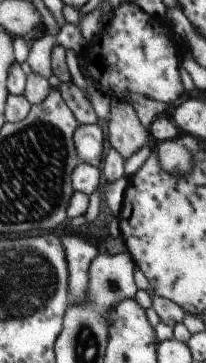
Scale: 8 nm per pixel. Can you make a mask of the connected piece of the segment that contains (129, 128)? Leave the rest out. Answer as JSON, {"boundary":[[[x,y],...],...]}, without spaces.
{"boundary":[[[111,99],[110,121],[108,123],[109,143],[125,160],[141,150],[153,139],[149,126],[143,126],[135,108],[126,100]]]}

